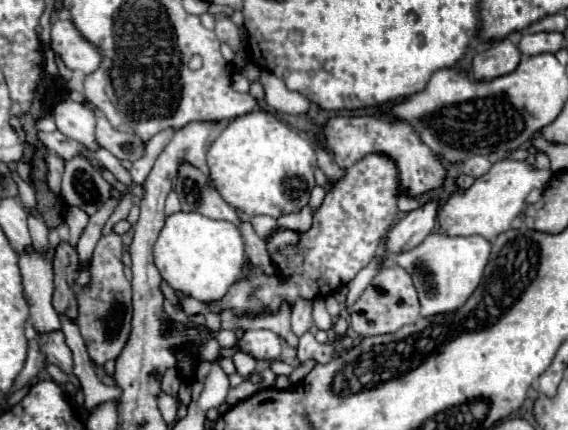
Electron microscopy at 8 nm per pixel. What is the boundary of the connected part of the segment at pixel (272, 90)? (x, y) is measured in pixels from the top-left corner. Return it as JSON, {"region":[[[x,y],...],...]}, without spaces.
{"region":[[[262,71],[260,81],[266,89],[266,103],[276,109],[278,113],[288,113],[288,115],[298,115],[306,113],[312,105],[308,97],[304,97],[298,91],[290,91],[282,79],[272,75],[270,71]]]}

